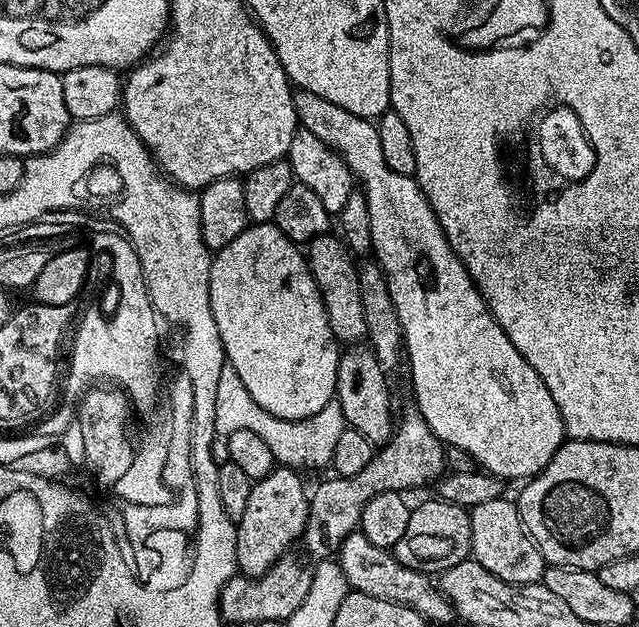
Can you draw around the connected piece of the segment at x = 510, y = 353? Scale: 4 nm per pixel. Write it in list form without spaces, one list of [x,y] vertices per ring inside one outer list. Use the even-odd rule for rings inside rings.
[[[295,90],[294,104],[296,105],[301,130],[316,133],[316,137],[320,137],[320,141],[324,141],[333,151],[341,154],[342,160],[348,165],[350,172],[354,174],[355,180],[360,184],[360,190],[368,201],[368,217],[372,220],[372,255],[379,269],[386,275],[388,293],[392,293],[392,305],[396,305],[396,317],[400,317],[404,340],[404,359],[407,364],[410,362],[410,383],[414,386],[415,400],[413,399],[413,402],[424,417],[424,421],[428,421],[432,433],[436,433],[436,437],[442,444],[446,447],[464,449],[474,458],[475,464],[490,475],[494,475],[503,481],[509,481],[509,479],[529,481],[533,479],[535,475],[540,474],[545,469],[548,461],[552,461],[552,457],[561,449],[564,440],[567,438],[564,421],[560,417],[560,409],[556,409],[556,401],[552,401],[552,393],[548,393],[548,385],[544,385],[544,381],[540,381],[540,373],[536,373],[536,369],[532,369],[532,365],[528,365],[528,361],[524,361],[524,357],[520,357],[516,345],[512,345],[512,341],[508,341],[508,333],[504,333],[504,329],[500,329],[496,317],[486,307],[484,297],[479,293],[478,286],[472,281],[468,269],[464,269],[464,265],[458,260],[454,250],[450,248],[448,237],[444,233],[432,205],[420,189],[417,178],[414,175],[392,173],[388,169],[388,161],[384,161],[384,152],[382,146],[380,146],[377,122],[364,117],[356,117],[352,113],[348,113],[348,109],[340,109],[340,105],[332,105],[332,101],[324,101],[324,97],[316,97],[316,93],[308,93],[307,91]]]

